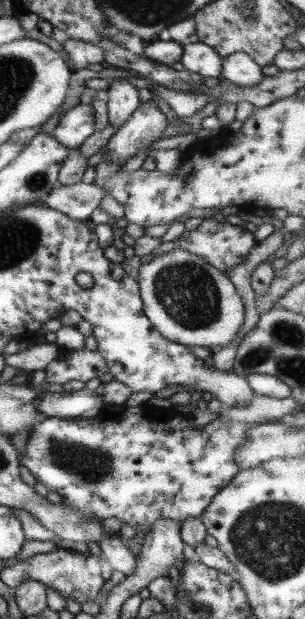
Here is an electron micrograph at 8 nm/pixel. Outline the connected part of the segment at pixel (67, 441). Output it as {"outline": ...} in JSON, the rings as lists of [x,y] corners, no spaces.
{"outline":[[[124,403],[120,405],[110,405],[100,414],[92,418],[54,418],[46,417],[42,422],[31,428],[28,440],[24,442],[24,452],[19,456],[19,464],[29,470],[34,476],[35,482],[43,484],[47,491],[52,490],[62,498],[62,502],[73,511],[84,515],[85,517],[96,517],[100,520],[106,518],[118,518],[122,524],[135,526],[136,533],[141,530],[148,530],[150,525],[158,517],[166,517],[175,520],[178,524],[188,517],[198,517],[220,487],[226,486],[232,477],[238,472],[237,464],[233,461],[235,450],[245,441],[245,434],[252,428],[252,425],[246,423],[232,423],[230,421],[214,420],[202,428],[194,428],[191,424],[190,415],[180,416],[180,426],[176,430],[170,430],[168,422],[158,422],[150,418],[150,412],[144,412],[142,407],[128,407]]]}

